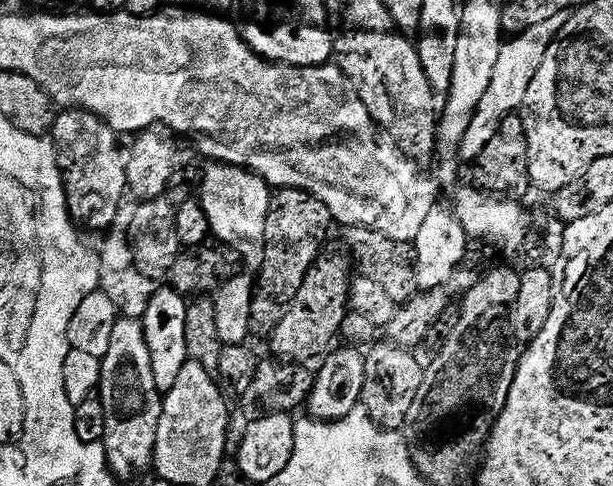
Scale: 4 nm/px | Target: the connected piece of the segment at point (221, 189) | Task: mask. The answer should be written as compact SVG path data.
M221 162L211 165L211 168L201 175L201 183L202 179L201 202L208 217L210 234L218 242L236 248L240 256L247 257L251 247L258 248L265 240L265 225L271 208L272 188L246 167L232 167Z

